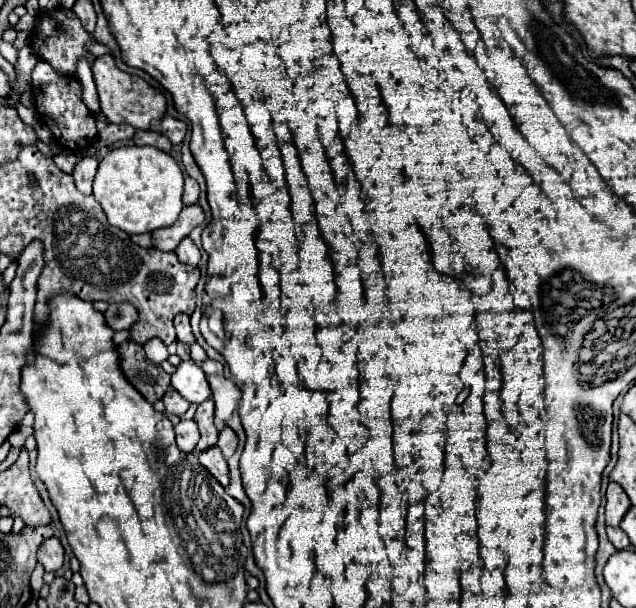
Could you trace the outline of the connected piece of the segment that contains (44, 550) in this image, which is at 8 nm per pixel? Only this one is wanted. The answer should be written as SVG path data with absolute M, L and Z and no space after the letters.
M50 537L38 549L38 561L44 565L46 571L58 571L64 563L64 549L56 537Z

